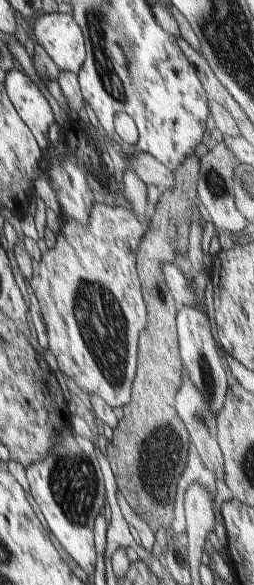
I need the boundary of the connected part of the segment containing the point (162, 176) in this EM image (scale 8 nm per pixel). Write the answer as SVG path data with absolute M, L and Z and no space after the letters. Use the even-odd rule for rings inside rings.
M139 154L127 158L134 174L145 185L156 186L160 191L169 190L174 185L174 173L156 161L151 155Z

